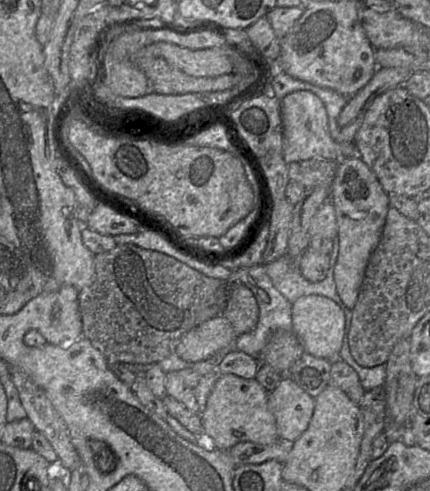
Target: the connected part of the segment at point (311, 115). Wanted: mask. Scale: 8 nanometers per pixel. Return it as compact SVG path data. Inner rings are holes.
M298 90L280 100L283 127L283 158L286 164L311 158L340 161L342 151L329 132L328 116L322 101L312 92Z

